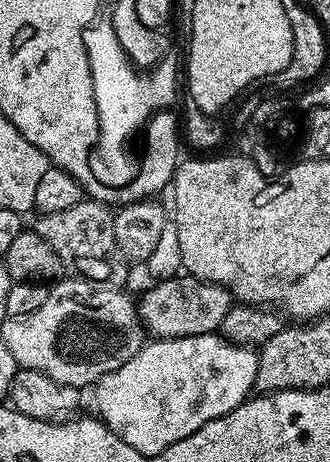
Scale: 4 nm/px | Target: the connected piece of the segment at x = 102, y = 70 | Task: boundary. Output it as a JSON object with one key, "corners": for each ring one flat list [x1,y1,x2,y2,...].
{"corners":[[94,24,85,34,85,50,93,80,97,108,97,144,89,155,89,166,96,177,122,177,128,183,135,165,128,161,129,140,146,128,147,122,160,109,169,109,177,101,177,61,168,55,153,68,142,71,130,61,120,46,112,24]]}

